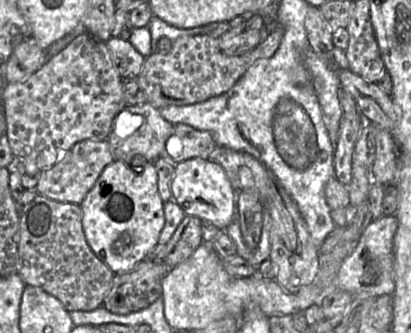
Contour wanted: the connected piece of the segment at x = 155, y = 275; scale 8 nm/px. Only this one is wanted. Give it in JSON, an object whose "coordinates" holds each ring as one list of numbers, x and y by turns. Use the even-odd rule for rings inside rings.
{"coordinates":[[142,260,131,271,114,276,102,307,117,315,147,308,162,297,162,282,169,271,164,263]]}

